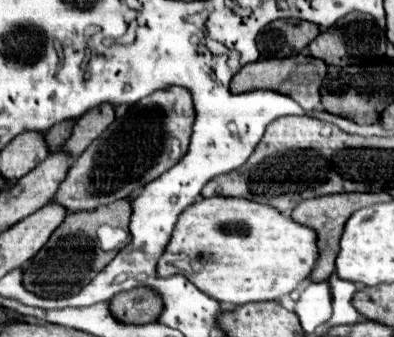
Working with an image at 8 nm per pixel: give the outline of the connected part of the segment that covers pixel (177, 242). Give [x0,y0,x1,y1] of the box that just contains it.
[156,196,318,306]

